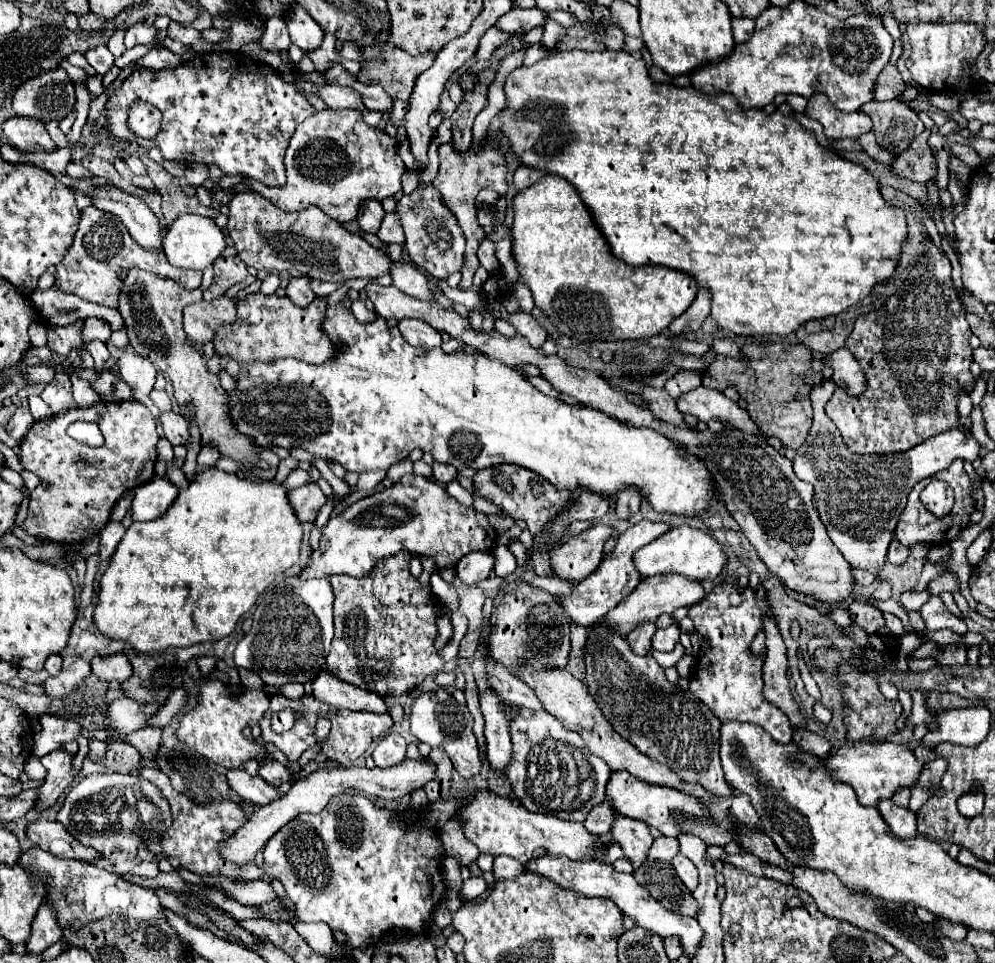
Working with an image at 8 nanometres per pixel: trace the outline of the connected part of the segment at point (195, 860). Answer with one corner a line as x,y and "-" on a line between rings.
143,766
139,768
139,776
147,778
149,782
153,782
157,788
161,788
163,796
167,798
167,802
171,804
171,812
173,812
173,824
169,826
169,830
161,836
161,848
163,852
167,852
171,858
177,858
179,864
195,874
205,874
205,876
225,876
229,880
261,880
263,878
263,870
255,864
235,864
229,860
223,860
219,854
219,844
225,842
229,836
233,836
249,818
243,814
243,810
227,800
227,798
213,798
209,804
199,804
193,802
187,794
181,794
177,790
173,790
169,778
153,768
153,766

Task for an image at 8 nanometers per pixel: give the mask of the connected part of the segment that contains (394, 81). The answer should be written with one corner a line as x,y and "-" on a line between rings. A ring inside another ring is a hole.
383,46
381,50
361,50
361,70
357,80
363,84
379,84
395,100
407,102
415,80
433,64
433,54
411,56
397,46

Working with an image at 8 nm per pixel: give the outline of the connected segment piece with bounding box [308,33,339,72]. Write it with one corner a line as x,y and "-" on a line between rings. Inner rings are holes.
326,33
321,42
319,48
313,52
308,53
308,57
311,58
311,62
315,64
315,68
319,70
319,72
325,72
325,70
329,70
335,62
337,62
337,50
335,50
335,36
330,33

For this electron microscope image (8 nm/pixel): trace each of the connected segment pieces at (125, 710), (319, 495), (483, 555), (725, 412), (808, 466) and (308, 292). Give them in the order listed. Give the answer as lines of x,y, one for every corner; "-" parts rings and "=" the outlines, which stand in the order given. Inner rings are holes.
119,698
109,704
107,716
117,730
129,734
129,732
143,730
159,710
161,706
157,704
139,704
133,702
131,698
=
307,484
297,490
291,490
289,500
301,522
315,522
317,512
327,502
325,494
321,492
321,488
317,484
=
483,550
483,552
471,552
457,562
457,568
461,568
461,582
465,586
475,586
477,582
489,578
491,570
495,564
495,554
493,550
=
699,386
699,388
693,388
693,390
685,392
683,396
679,396
675,400
675,404
677,404
677,410
681,410
681,414
689,412
703,422
709,422
709,420
729,422
747,434
761,436
757,432
757,426
751,422
747,410
741,410
735,402
725,398
725,394
719,390
=
831,380
813,388
813,426
805,442
795,452
793,470
797,478
813,484
819,518
845,560
853,568
877,574
887,560
889,542
893,540
897,520
905,510
907,496
913,486
919,480
945,470
955,458
973,462
979,456
979,444
973,436
953,428
921,442
913,450
905,450
905,454
853,454
843,444
839,430
823,410
835,388
837,386
=
293,278
287,286
287,298
295,304
295,306
309,306
315,300
315,292
309,288
309,278

